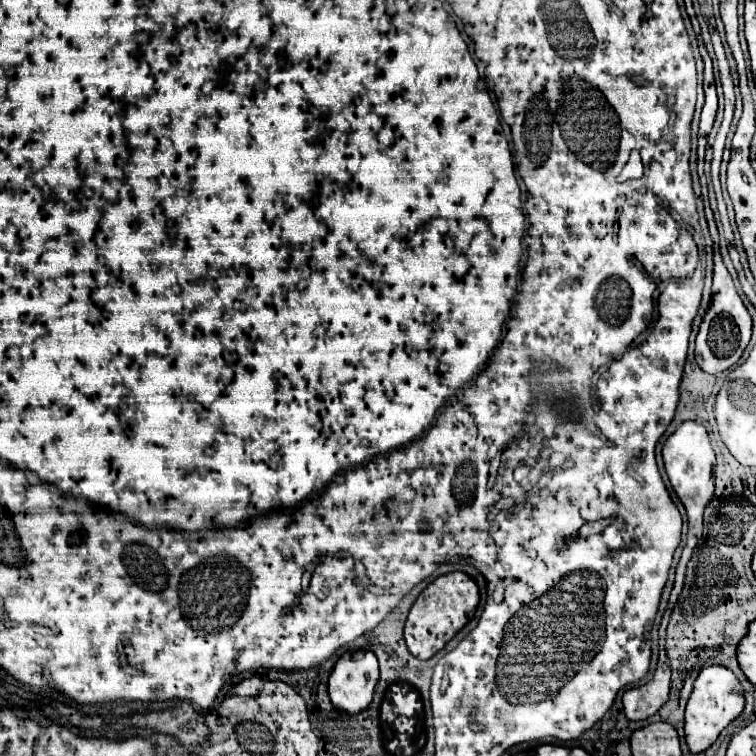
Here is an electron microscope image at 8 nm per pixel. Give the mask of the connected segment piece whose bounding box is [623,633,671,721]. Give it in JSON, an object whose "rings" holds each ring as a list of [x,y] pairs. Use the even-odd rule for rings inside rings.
{"rings":[[[665,635],[659,637],[659,663],[653,673],[653,679],[637,689],[627,689],[623,693],[623,707],[625,715],[631,721],[643,721],[659,711],[659,707],[669,697],[669,685],[671,685],[671,669],[669,659],[665,655]]]}

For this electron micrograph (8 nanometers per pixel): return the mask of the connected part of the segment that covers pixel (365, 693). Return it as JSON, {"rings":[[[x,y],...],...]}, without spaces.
{"rings":[[[347,651],[335,663],[329,677],[329,697],[345,713],[369,707],[379,679],[379,663],[373,651]]]}

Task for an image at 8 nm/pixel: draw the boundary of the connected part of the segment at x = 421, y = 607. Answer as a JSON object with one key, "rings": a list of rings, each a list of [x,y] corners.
{"rings":[[[453,571],[447,575],[437,577],[427,589],[417,597],[415,605],[409,611],[407,625],[405,625],[405,641],[409,651],[417,659],[431,659],[439,649],[449,643],[459,629],[467,625],[473,617],[475,607],[479,603],[479,589],[477,583],[463,571]]]}

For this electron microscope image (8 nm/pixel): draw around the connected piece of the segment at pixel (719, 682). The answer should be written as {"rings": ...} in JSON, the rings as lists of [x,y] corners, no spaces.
{"rings":[[[711,665],[705,667],[699,677],[693,683],[693,691],[685,709],[685,741],[691,753],[703,753],[705,749],[709,749],[719,733],[741,715],[745,707],[745,699],[743,699],[743,687],[739,683],[739,679],[725,667],[719,665]]]}

